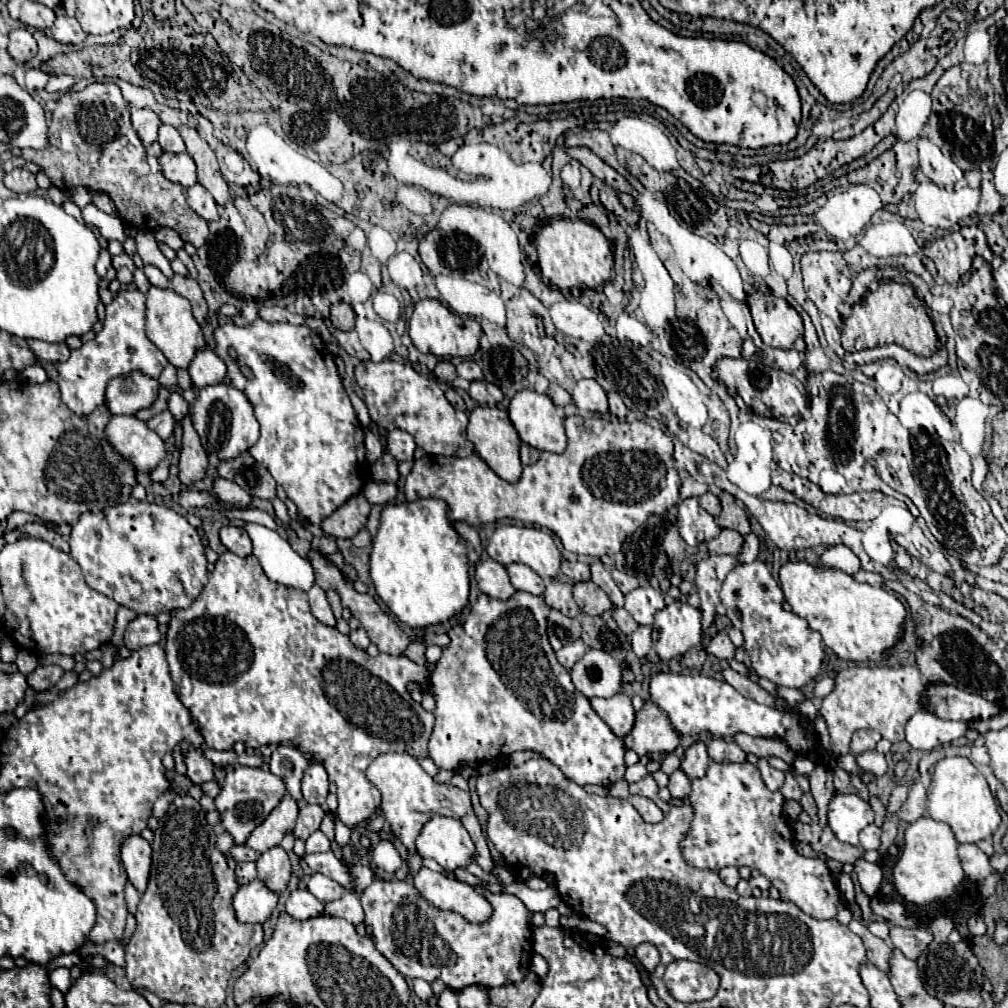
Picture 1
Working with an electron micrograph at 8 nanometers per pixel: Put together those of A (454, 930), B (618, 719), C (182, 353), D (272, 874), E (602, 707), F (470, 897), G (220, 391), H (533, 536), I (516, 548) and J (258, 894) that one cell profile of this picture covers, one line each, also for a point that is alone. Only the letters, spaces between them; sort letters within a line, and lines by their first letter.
A
B E
C
D
F
G
H I
J

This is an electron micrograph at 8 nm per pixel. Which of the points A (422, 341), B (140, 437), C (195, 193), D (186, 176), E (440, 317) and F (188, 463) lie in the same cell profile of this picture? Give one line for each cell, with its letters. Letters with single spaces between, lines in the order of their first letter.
A E
B
C
D
F

